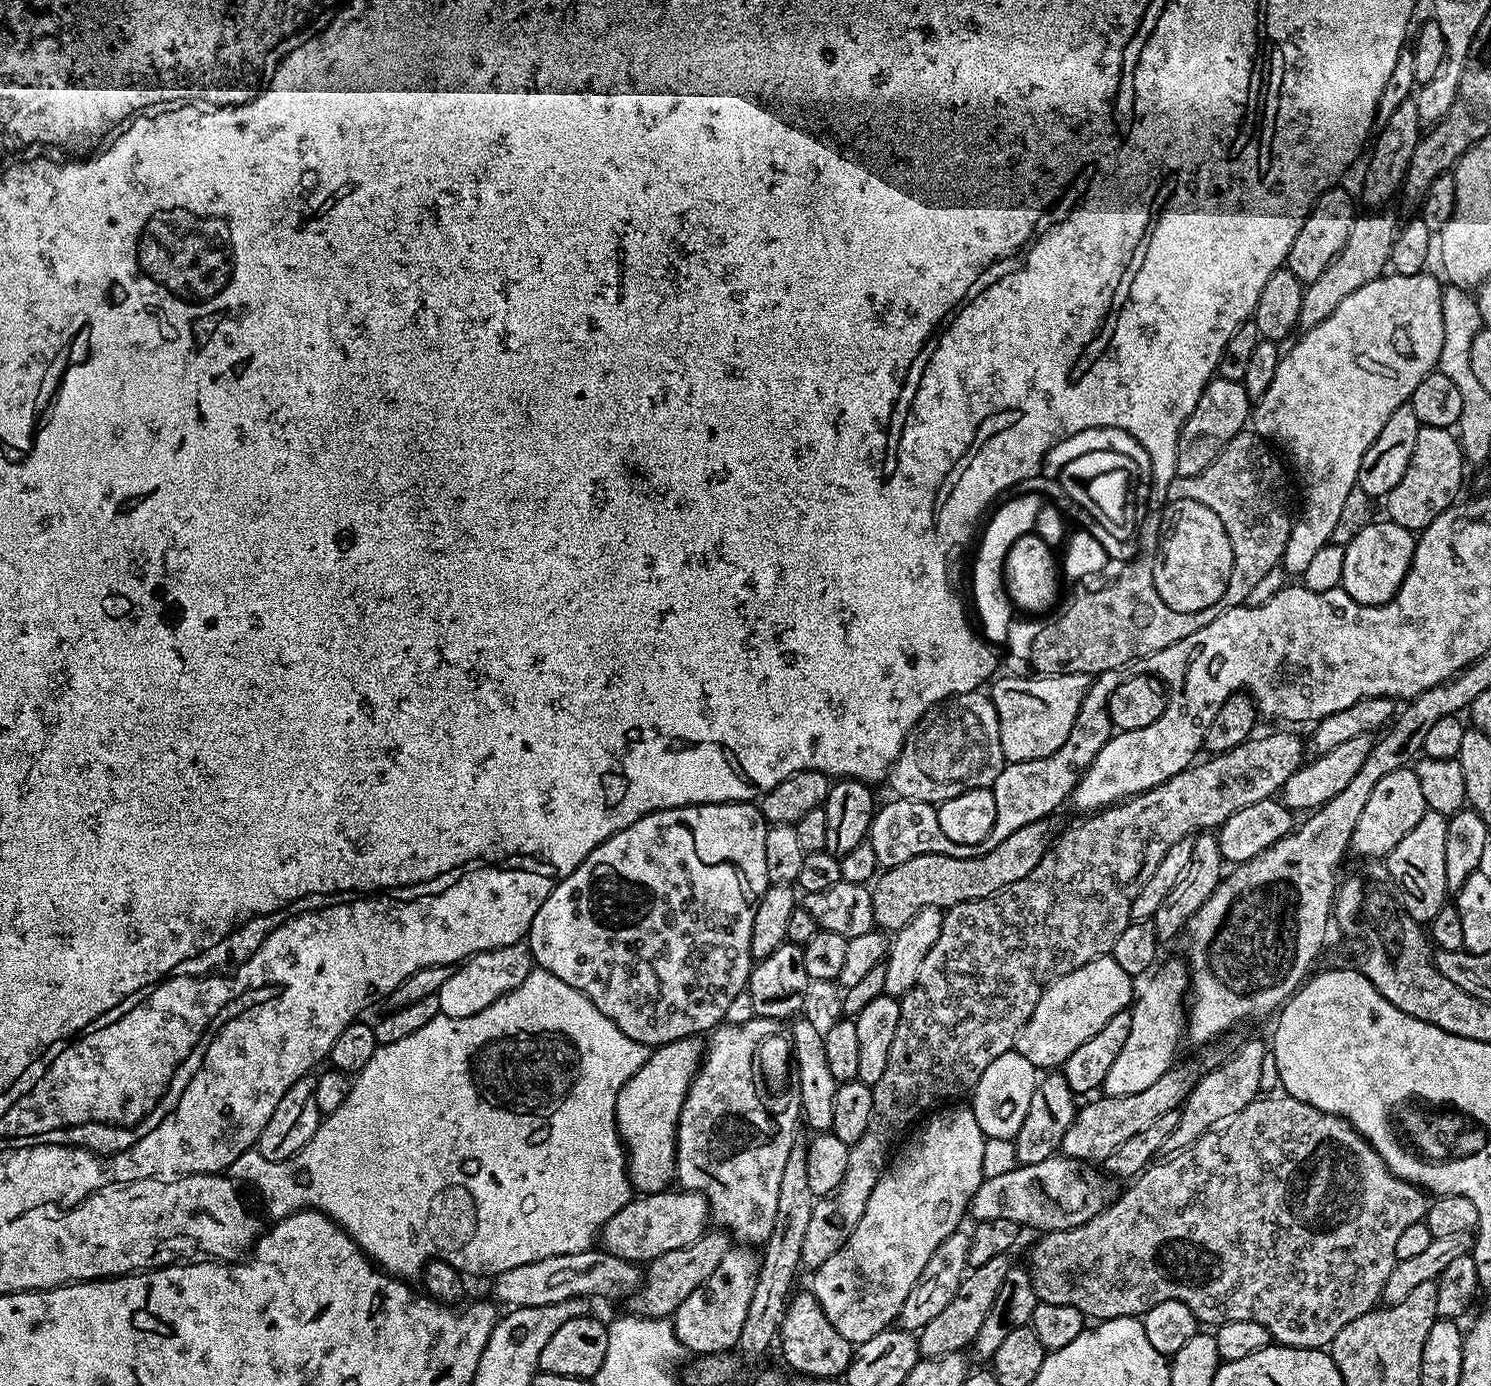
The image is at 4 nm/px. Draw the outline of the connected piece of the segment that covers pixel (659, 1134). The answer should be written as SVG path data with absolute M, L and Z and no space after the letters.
M687 1036L649 1051L648 1061L624 1083L616 1103L616 1128L624 1145L628 1178L637 1193L663 1192L676 1174L676 1131L686 1094L706 1051L700 1036Z

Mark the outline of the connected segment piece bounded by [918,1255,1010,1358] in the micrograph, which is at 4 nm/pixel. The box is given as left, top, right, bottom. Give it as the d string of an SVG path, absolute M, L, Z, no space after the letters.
M1007 1255L990 1258L990 1262L982 1262L982 1266L972 1268L965 1275L954 1298L950 1298L946 1310L942 1310L942 1314L937 1314L931 1322L926 1322L924 1328L919 1329L918 1352L921 1357L964 1352L967 1344L969 1347L975 1341L978 1329L982 1327L986 1314L990 1314L990 1306L994 1306L994 1298L1002 1286L1002 1281L1006 1279L1006 1270L1010 1266L1008 1259Z

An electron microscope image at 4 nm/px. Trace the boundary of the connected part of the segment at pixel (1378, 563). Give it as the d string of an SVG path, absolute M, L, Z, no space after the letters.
M1387 518L1379 520L1354 534L1349 544L1344 545L1342 558L1340 587L1346 594L1350 594L1350 598L1354 598L1354 602L1366 606L1385 604L1394 598L1410 570L1416 549L1417 537L1410 529L1398 526Z

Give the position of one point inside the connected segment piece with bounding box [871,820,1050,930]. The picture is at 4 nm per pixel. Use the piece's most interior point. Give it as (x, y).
(932, 880)

